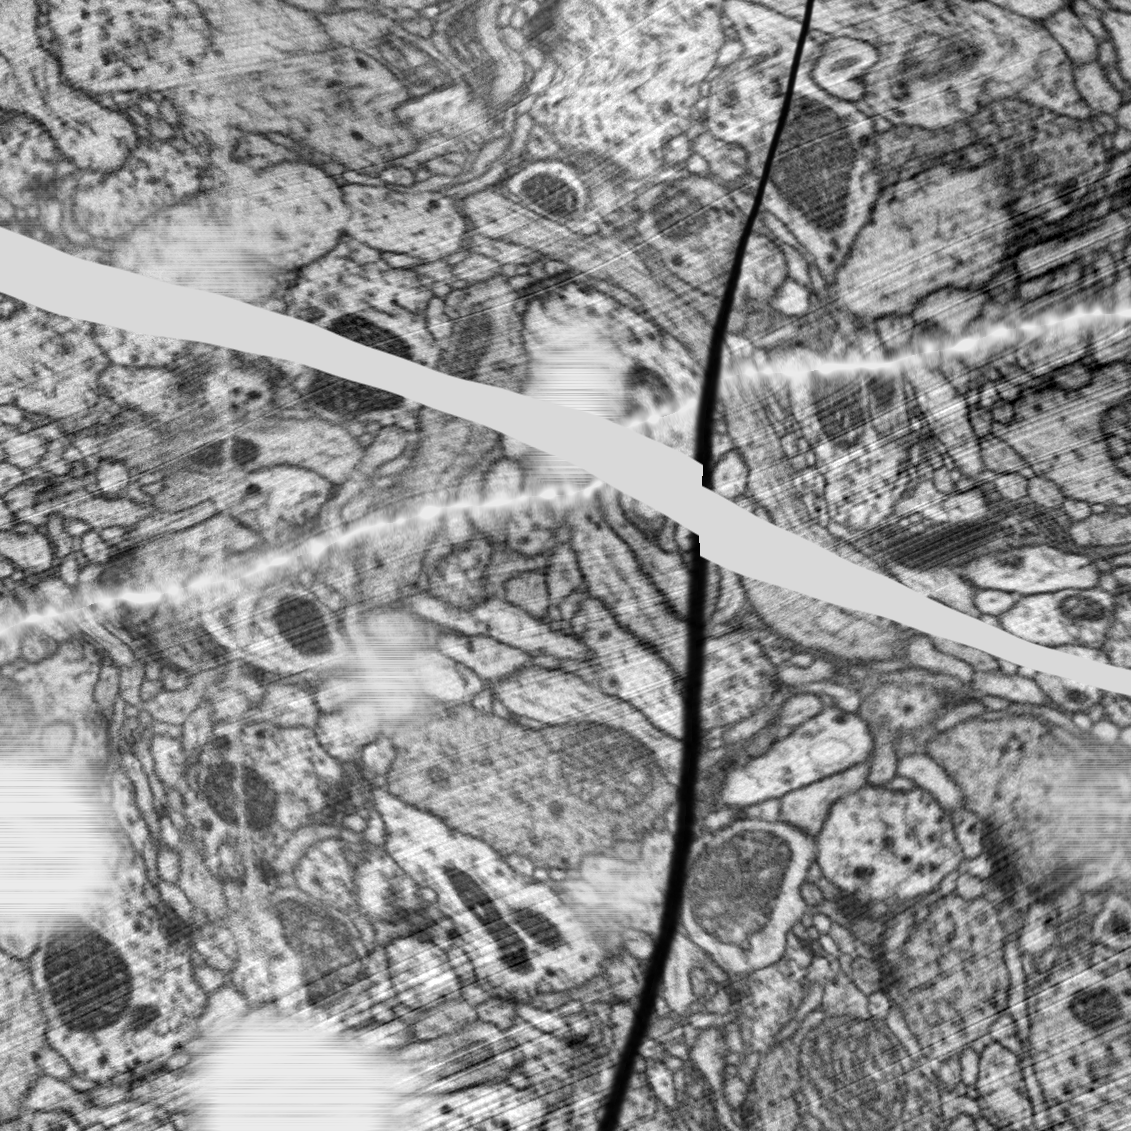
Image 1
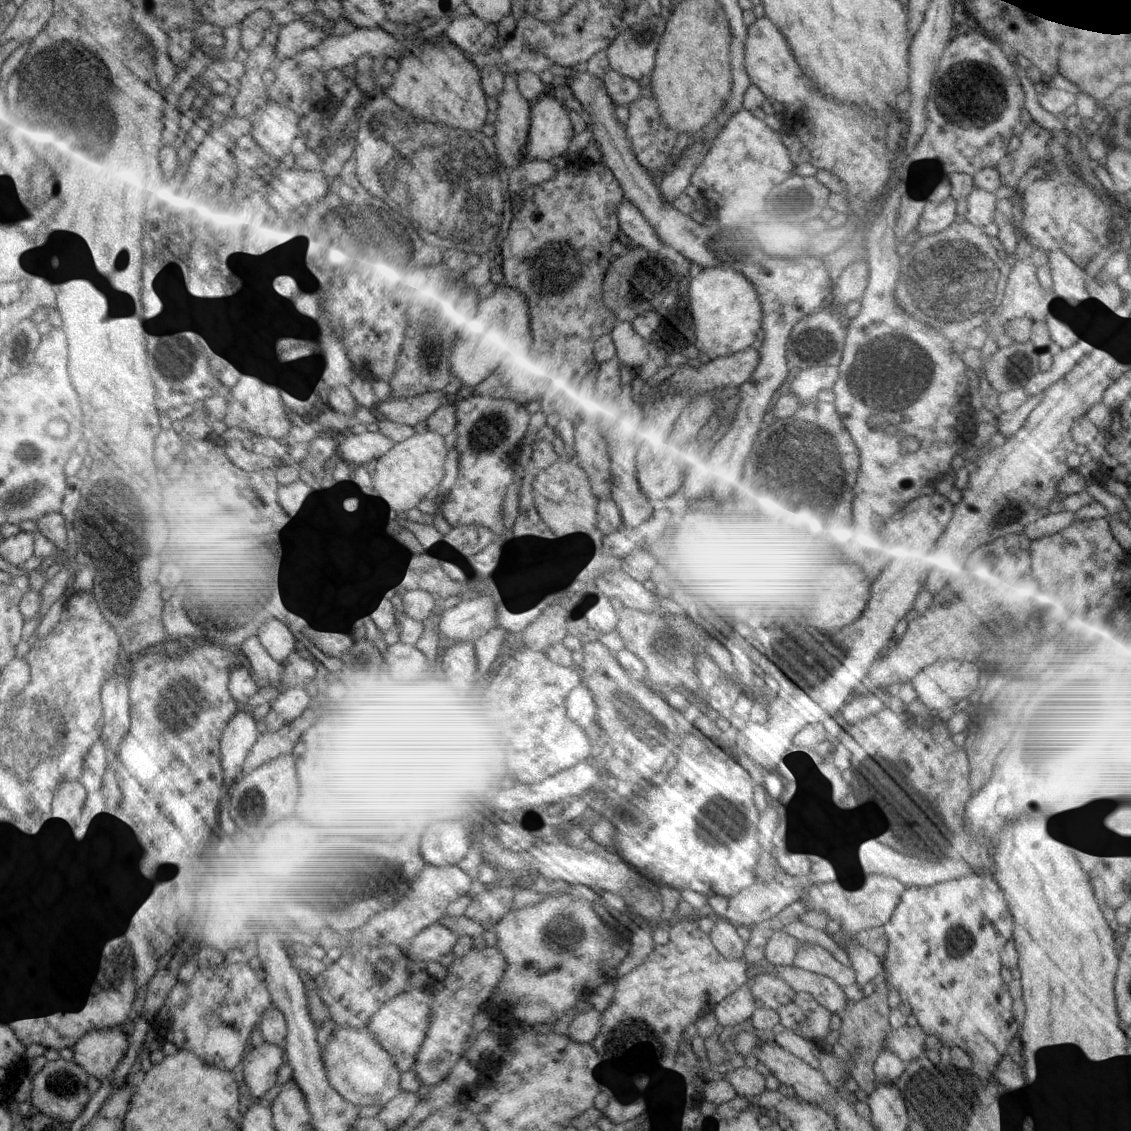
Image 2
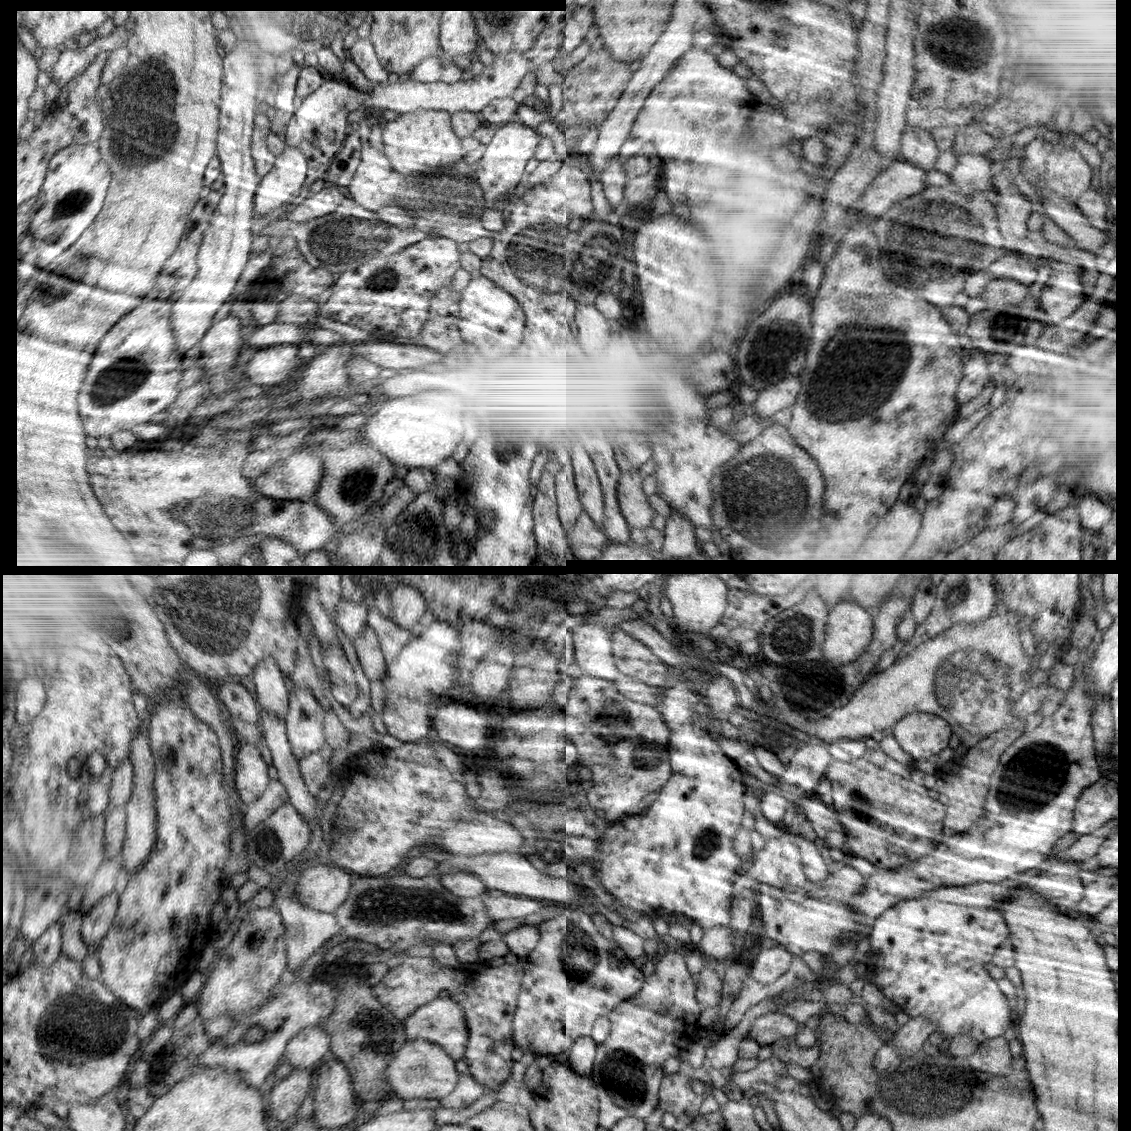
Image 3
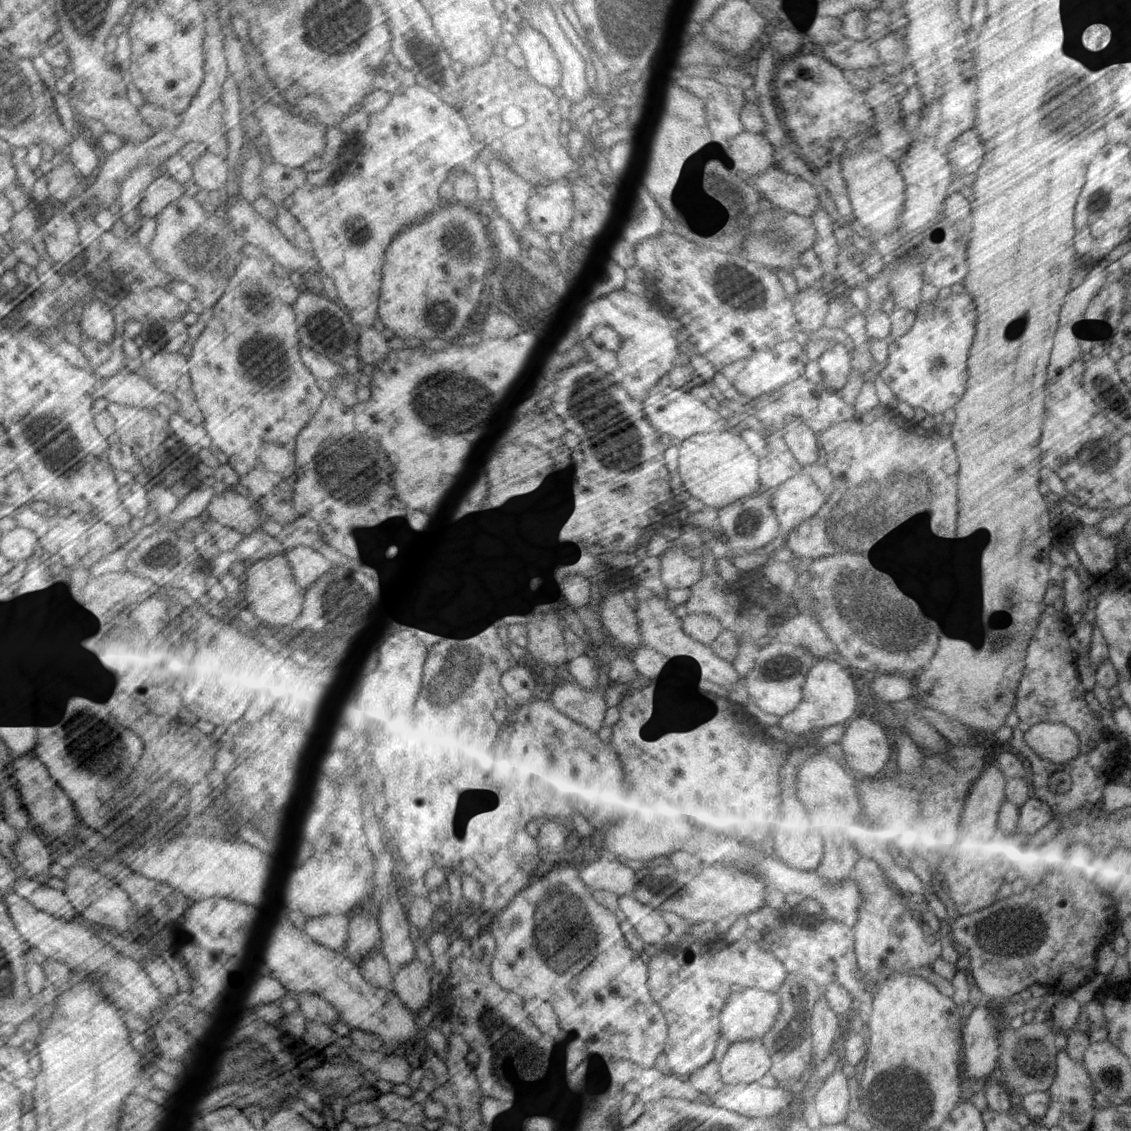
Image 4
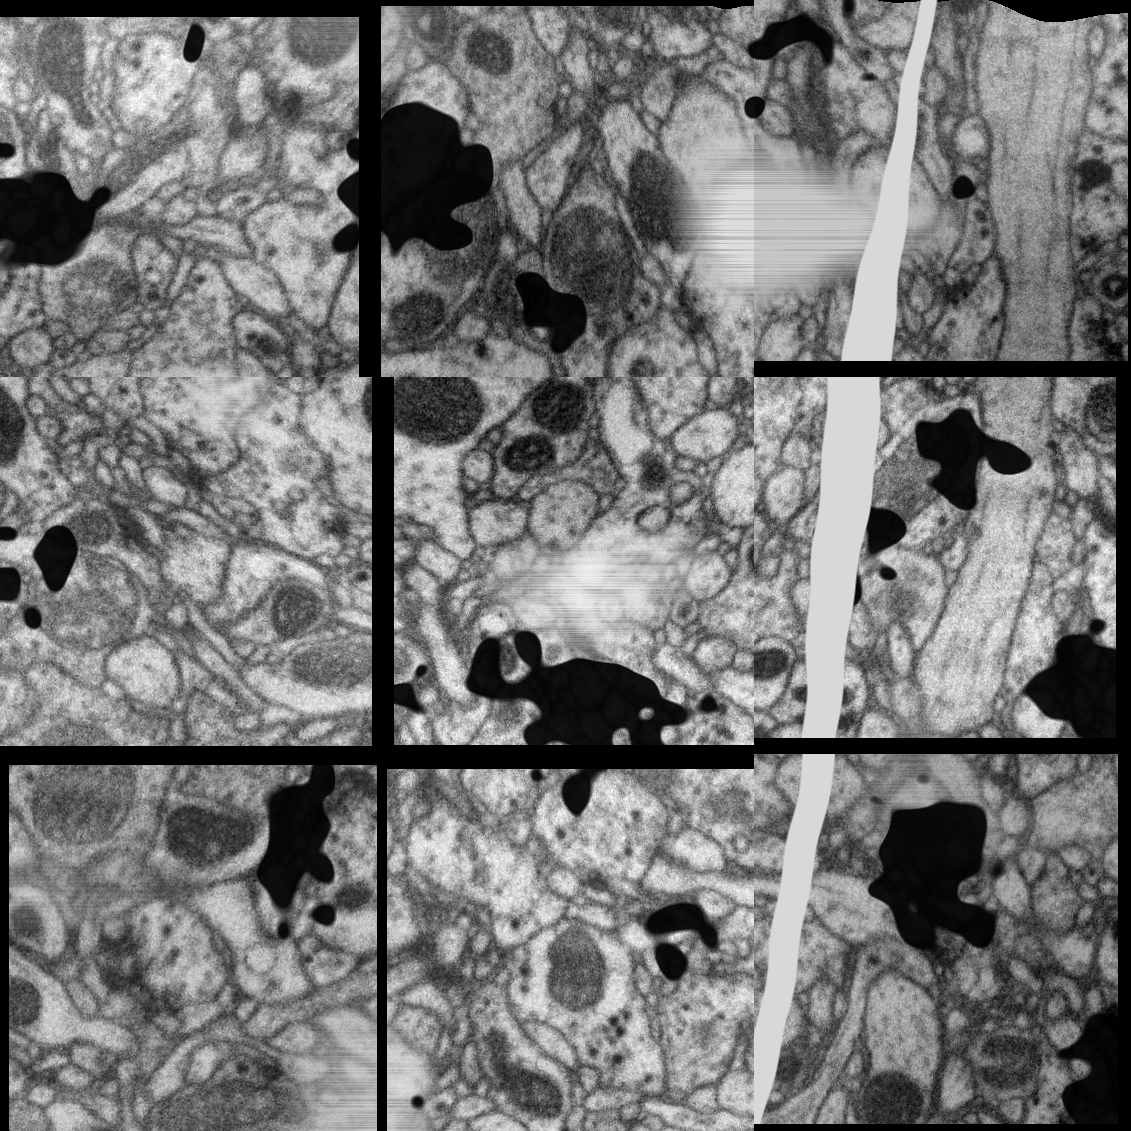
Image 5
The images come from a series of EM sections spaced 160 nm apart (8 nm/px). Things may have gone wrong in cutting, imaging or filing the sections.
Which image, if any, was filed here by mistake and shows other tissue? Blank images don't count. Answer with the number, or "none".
1

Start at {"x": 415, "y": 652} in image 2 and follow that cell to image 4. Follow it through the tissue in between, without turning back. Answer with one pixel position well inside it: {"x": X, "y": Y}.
{"x": 650, "y": 663}

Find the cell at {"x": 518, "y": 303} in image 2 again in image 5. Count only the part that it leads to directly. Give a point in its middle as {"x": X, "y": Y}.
{"x": 672, "y": 394}

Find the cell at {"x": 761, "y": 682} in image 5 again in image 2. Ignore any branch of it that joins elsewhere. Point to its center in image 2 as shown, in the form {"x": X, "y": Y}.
{"x": 292, "y": 703}

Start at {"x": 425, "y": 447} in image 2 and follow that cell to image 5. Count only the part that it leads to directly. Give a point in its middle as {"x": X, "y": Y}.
{"x": 749, "y": 487}

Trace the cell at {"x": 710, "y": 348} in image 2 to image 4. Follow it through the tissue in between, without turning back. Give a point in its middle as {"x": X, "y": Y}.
{"x": 430, "y": 278}

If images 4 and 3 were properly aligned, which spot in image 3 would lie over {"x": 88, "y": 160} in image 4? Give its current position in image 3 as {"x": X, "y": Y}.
{"x": 1050, "y": 150}

